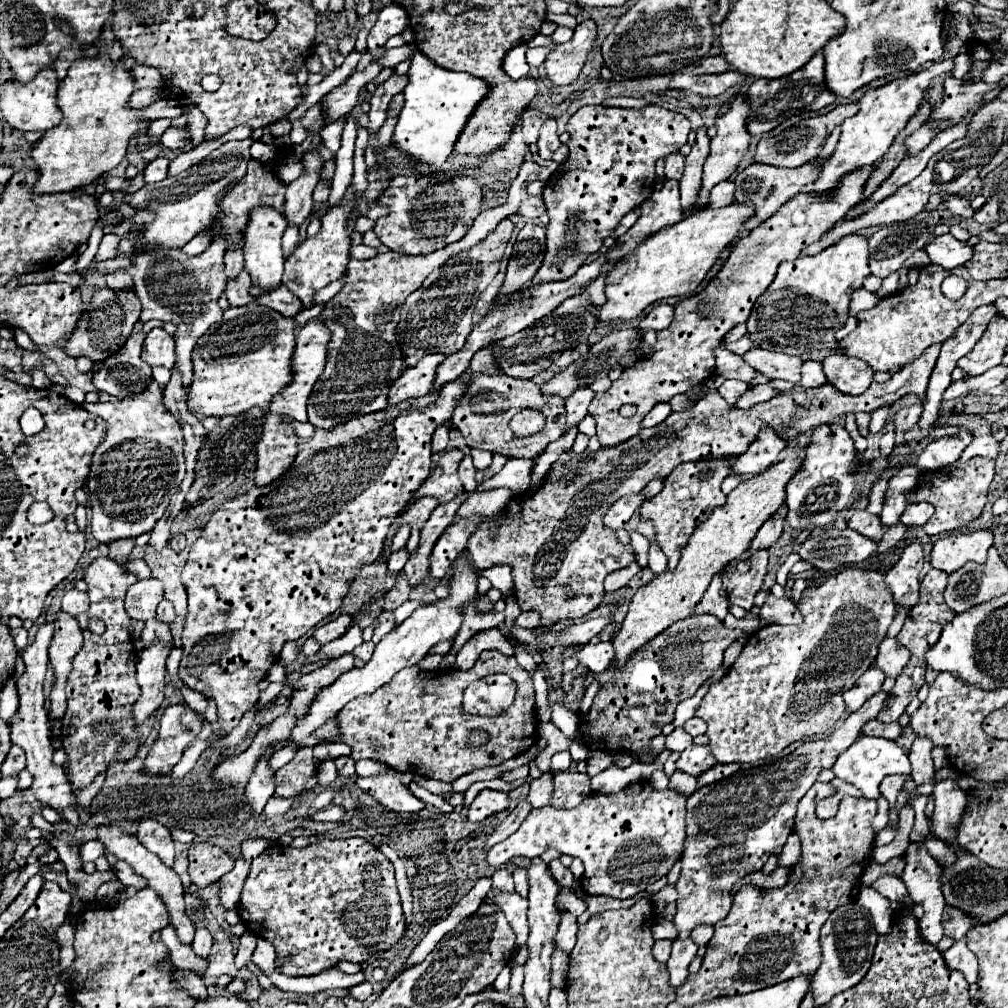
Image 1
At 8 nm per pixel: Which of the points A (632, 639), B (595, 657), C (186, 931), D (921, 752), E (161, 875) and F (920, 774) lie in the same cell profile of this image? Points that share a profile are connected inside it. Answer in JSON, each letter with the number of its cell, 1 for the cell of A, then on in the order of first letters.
{"A":1,"B":2,"C":3,"D":4,"E":3,"F":4}

